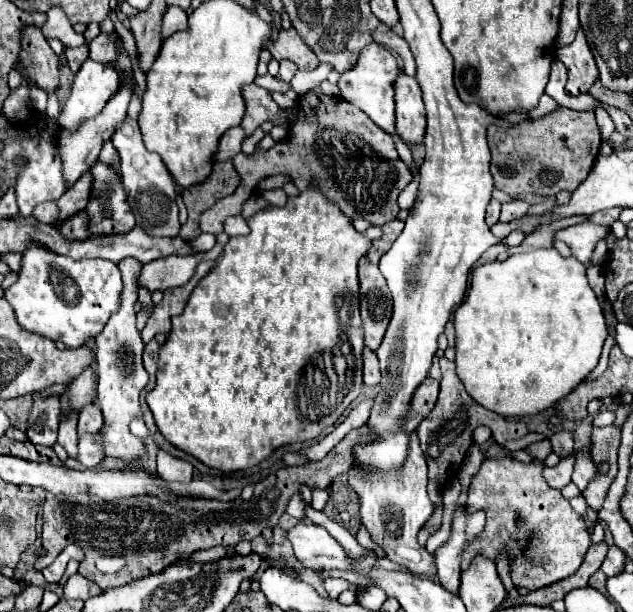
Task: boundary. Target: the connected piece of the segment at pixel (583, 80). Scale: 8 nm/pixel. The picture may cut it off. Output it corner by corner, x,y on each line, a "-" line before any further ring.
579,30
575,42
569,46
563,46
557,50
557,58
565,64
567,68
567,84
565,84
565,94
567,96
579,96
589,92
591,84
599,78
599,70
595,66
595,58
587,46
585,34

